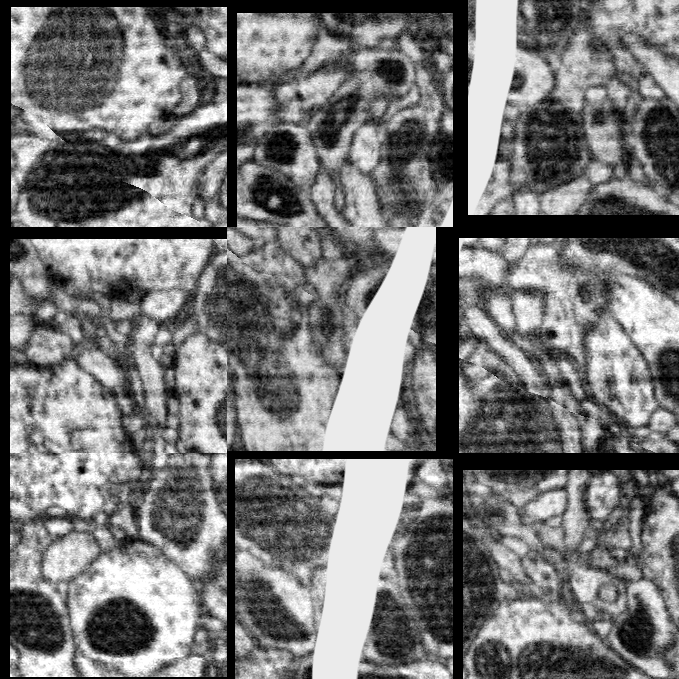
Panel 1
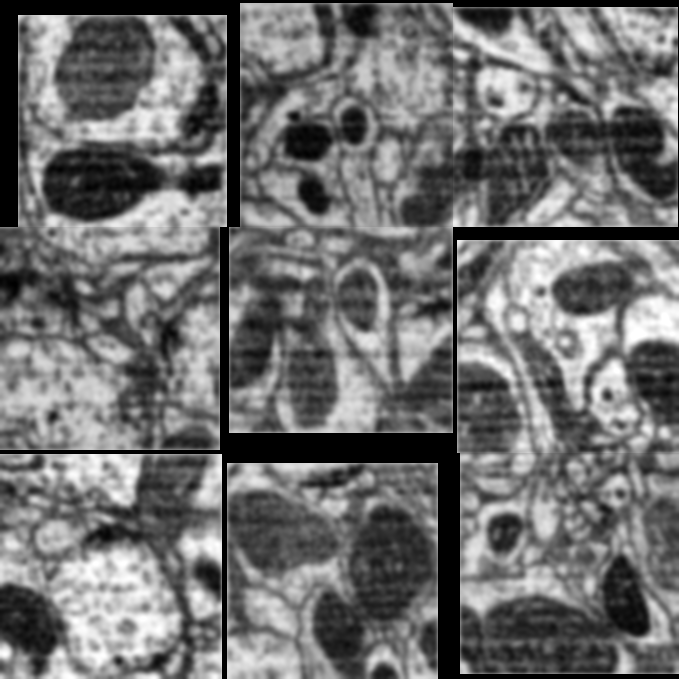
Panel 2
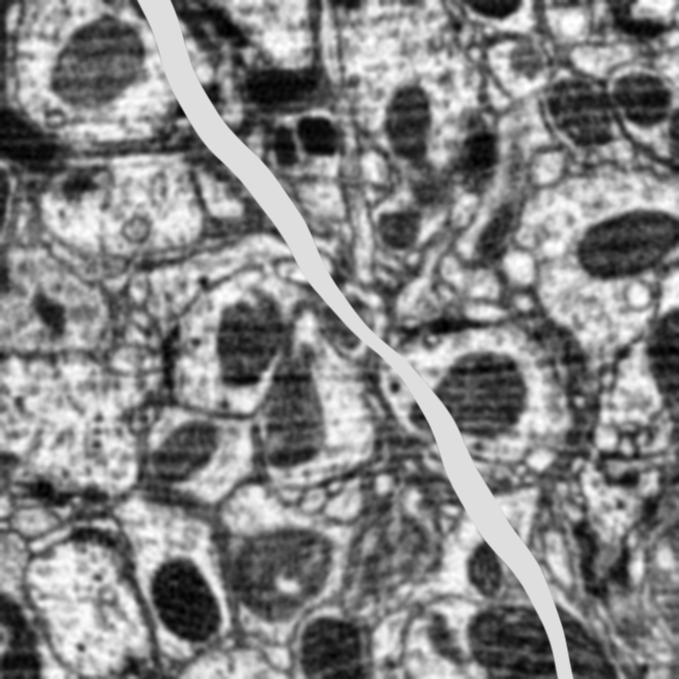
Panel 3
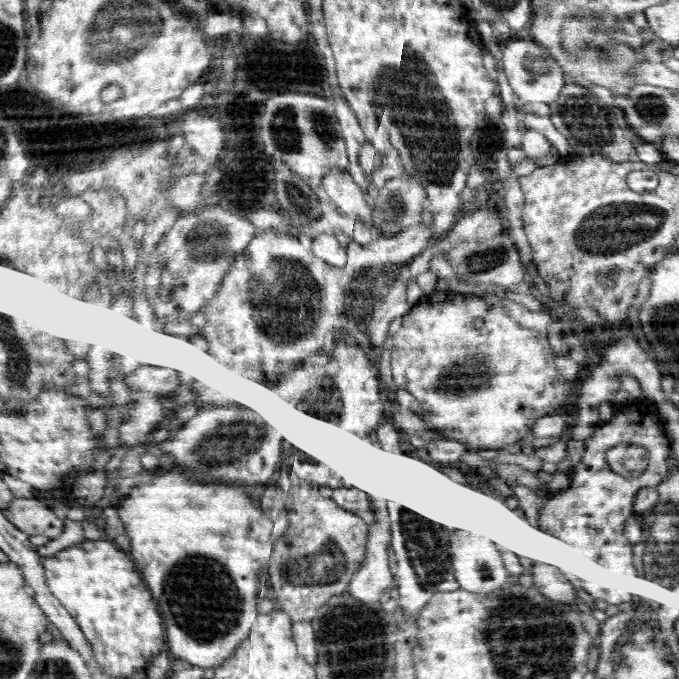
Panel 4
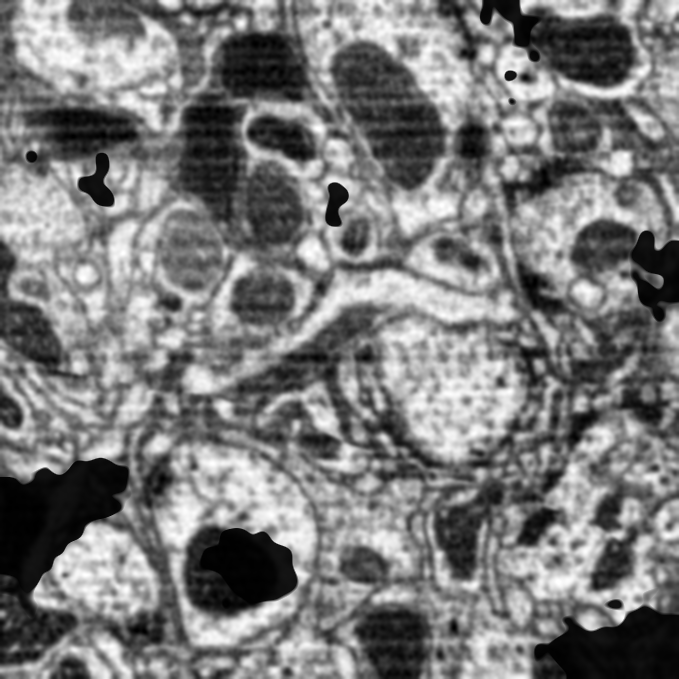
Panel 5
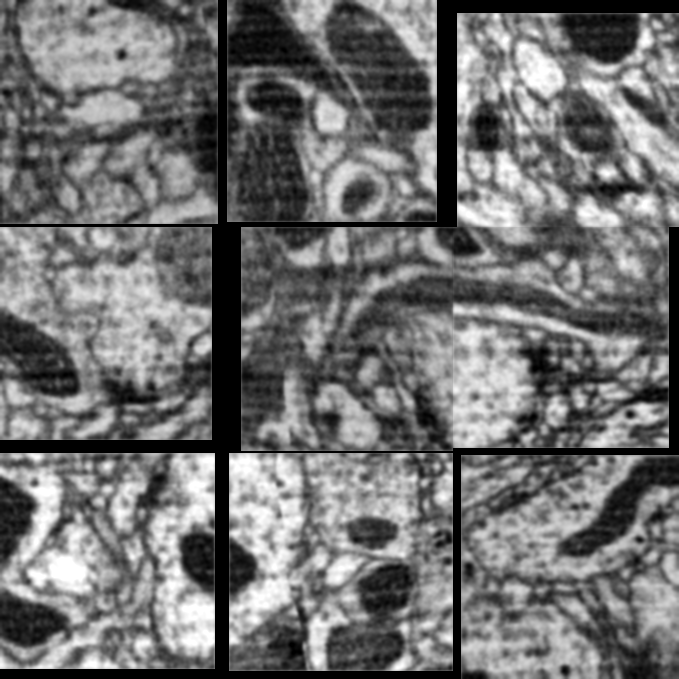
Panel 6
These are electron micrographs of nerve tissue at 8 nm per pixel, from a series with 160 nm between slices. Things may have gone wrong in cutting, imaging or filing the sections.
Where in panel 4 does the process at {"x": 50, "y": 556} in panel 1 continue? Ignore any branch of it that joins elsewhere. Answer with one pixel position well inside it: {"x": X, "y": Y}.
{"x": 31, "y": 516}

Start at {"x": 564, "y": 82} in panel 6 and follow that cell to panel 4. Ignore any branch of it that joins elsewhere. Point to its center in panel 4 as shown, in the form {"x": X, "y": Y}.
{"x": 534, "y": 75}

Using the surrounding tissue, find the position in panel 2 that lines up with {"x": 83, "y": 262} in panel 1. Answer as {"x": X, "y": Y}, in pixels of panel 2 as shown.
{"x": 75, "y": 244}

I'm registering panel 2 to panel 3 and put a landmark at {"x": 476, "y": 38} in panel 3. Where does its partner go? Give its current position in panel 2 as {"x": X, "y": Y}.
{"x": 475, "y": 56}

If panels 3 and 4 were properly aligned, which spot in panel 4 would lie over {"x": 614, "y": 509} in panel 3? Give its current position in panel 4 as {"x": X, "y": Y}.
{"x": 611, "y": 475}

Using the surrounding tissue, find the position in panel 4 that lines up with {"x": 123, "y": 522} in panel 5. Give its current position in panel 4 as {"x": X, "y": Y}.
{"x": 101, "y": 540}

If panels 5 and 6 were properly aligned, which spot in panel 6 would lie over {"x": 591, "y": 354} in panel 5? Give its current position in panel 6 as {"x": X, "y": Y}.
{"x": 613, "y": 359}

